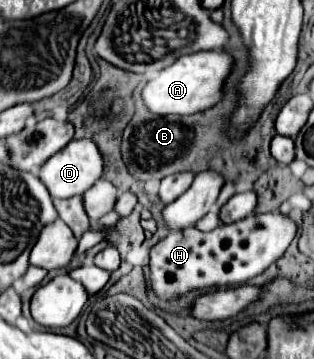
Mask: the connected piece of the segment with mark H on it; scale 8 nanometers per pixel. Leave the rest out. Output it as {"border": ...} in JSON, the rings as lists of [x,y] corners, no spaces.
{"border":[[[281,212],[249,214],[247,218],[223,224],[211,232],[185,228],[171,232],[151,248],[149,286],[161,298],[171,298],[197,288],[241,284],[283,256],[297,234],[297,224]]]}

